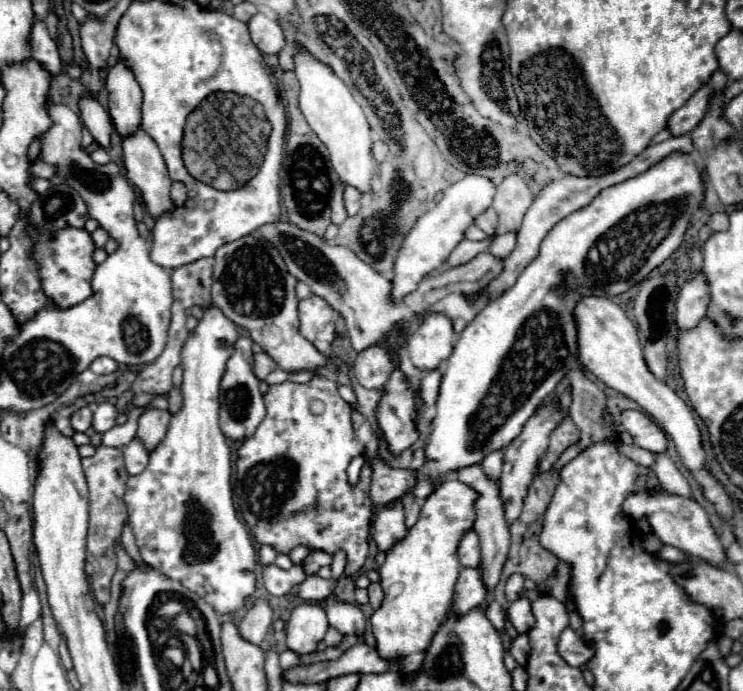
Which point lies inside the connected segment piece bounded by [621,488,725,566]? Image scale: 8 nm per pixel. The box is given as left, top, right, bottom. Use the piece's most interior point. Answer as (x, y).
(681, 522)

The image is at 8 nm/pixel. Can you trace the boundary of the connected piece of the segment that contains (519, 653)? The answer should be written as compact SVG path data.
M519 634L519 636L513 640L513 644L511 644L511 654L513 654L513 658L517 660L519 666L525 666L527 652L529 652L529 646L527 646L527 634Z

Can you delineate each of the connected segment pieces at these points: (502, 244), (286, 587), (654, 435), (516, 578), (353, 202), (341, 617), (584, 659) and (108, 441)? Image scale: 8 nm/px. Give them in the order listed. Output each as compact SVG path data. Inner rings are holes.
M511 232L511 234L501 234L493 240L493 244L489 246L489 252L497 258L507 258L507 254L511 254L511 250L515 248L517 244L517 232Z
M269 564L265 566L263 570L263 582L265 582L265 588L271 596L285 596L291 592L293 586L301 584L305 580L305 570L303 566L293 566L291 570L283 570L275 564Z
M625 410L621 414L621 426L633 436L633 442L649 452L665 452L667 438L663 430L641 410Z
M511 574L511 578L507 580L507 586L505 586L505 594L507 594L507 600L513 602L517 600L521 594L523 594L523 574Z
M353 186L345 188L345 208L347 208L349 216L355 216L361 208L361 192L355 190Z
M329 596L325 604L325 612L329 618L329 626L337 628L341 634L361 634L365 630L365 616L359 610L359 606Z
M567 628L563 630L559 640L559 654L567 664L583 666L593 658L595 648L591 642L585 642L585 638L581 638L579 632L575 632L573 628Z
M139 408L135 410L129 410L129 420L121 426L113 426L109 432L103 434L103 446L115 446L115 448L121 448L125 444L129 444L137 432L137 418L141 414Z

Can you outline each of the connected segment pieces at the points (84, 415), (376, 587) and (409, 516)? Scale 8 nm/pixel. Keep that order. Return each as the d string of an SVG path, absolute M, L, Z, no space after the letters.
M81 408L71 416L71 426L75 432L87 432L87 428L91 426L91 416L93 412L89 408Z
M371 582L371 586L367 590L369 590L369 604L373 608L377 608L381 604L381 600L383 600L383 588L381 588L381 584L379 582Z
M405 494L401 498L401 502L403 502L403 508L405 508L405 524L407 524L407 528L411 528L411 526L415 526L417 518L419 518L421 506L419 506L419 502L411 494Z

